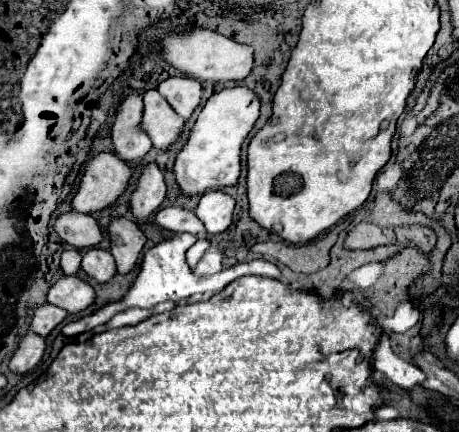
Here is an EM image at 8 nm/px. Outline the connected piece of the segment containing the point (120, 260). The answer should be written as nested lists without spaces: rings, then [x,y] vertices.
[[[114,218],[110,224],[110,254],[118,264],[118,274],[134,270],[138,256],[146,244],[146,236],[140,226],[126,218]]]

